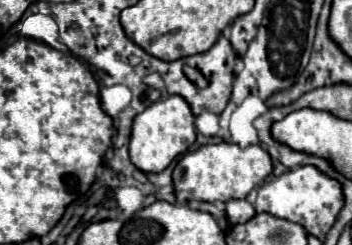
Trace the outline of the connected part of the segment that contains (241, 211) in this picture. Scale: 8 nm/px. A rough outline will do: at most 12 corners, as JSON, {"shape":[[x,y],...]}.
{"shape":[[227,200],[225,218],[231,226],[255,216],[247,200]]}

